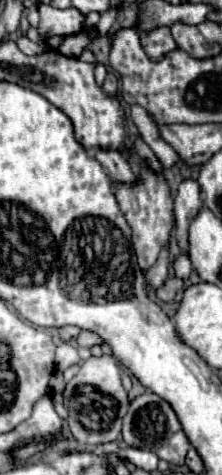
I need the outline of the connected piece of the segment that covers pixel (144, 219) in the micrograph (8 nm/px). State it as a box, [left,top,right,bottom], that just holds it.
[114,170,172,270]

